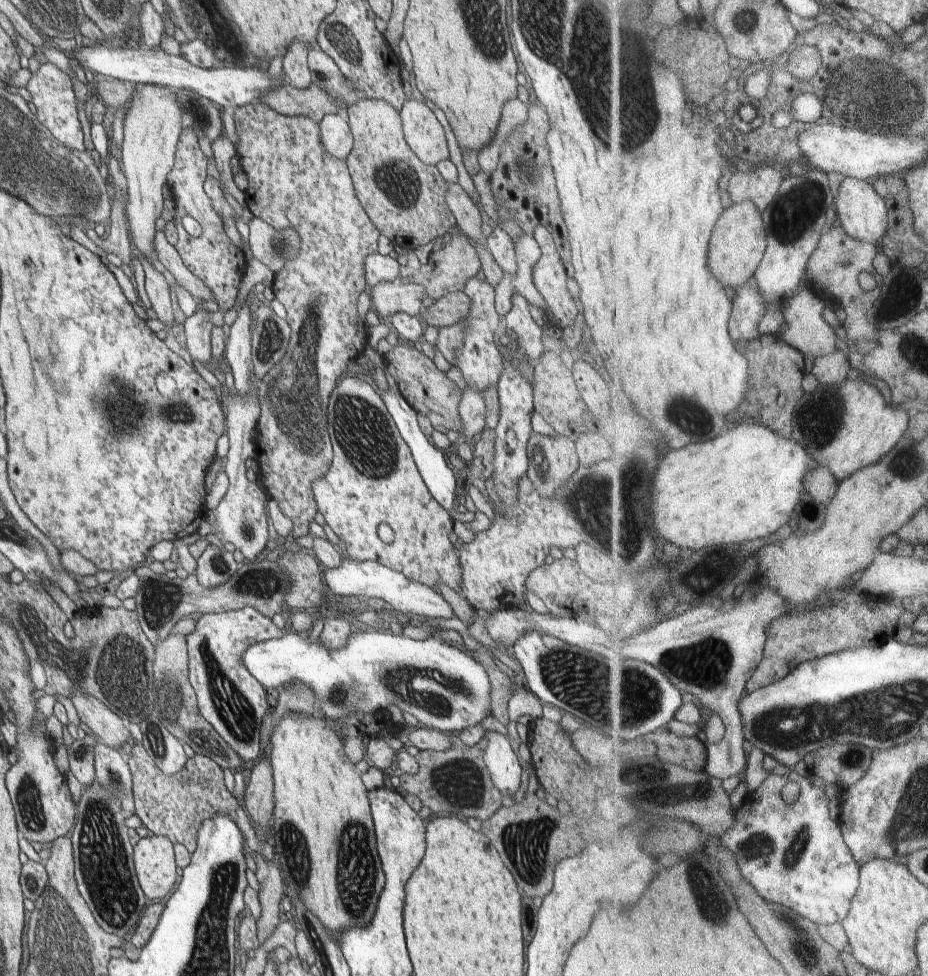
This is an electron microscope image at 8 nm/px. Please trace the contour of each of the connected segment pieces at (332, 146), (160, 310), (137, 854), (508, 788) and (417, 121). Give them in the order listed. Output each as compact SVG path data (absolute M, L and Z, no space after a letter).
M329 113L319 123L321 146L327 154L346 160L353 148L348 117L344 113Z
M137 255L140 265L146 273L146 294L152 306L151 314L166 327L172 327L175 319L170 297L170 286L165 277L153 268L141 255Z
M150 834L133 847L133 862L146 899L160 900L178 880L173 845L165 835Z
M486 731L488 746L483 751L483 762L489 771L493 786L504 796L514 796L520 786L522 767L514 754L508 736Z
M407 99L399 112L403 136L408 147L426 165L449 158L449 148L442 124L424 103Z

